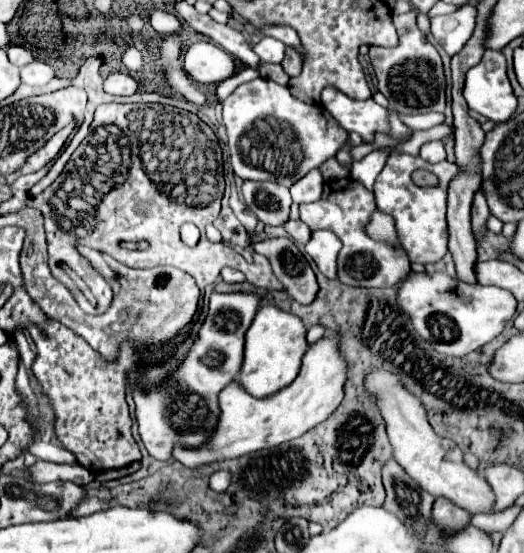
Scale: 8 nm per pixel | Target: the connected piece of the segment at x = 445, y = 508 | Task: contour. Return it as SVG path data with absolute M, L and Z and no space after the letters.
M436 498L432 508L432 518L438 526L444 526L446 530L464 528L470 522L470 514L464 508L452 504L448 498Z

